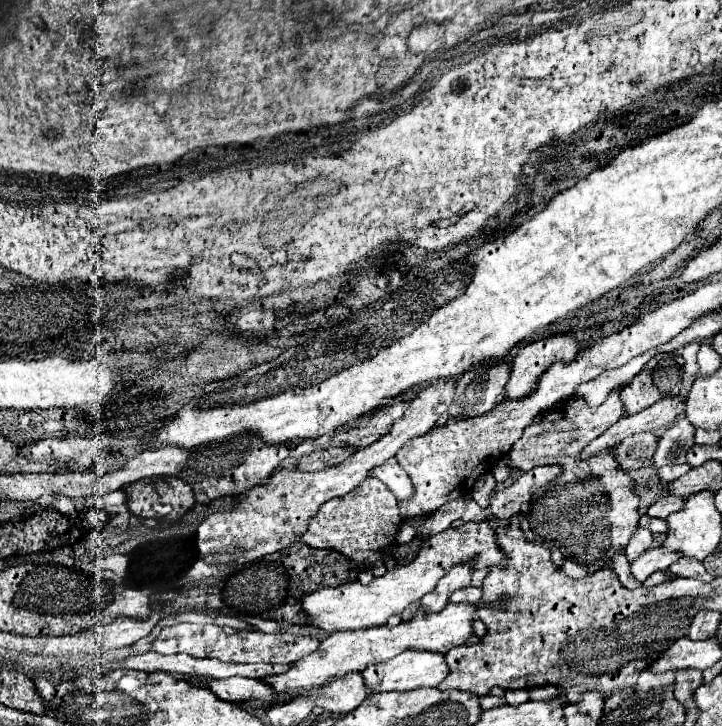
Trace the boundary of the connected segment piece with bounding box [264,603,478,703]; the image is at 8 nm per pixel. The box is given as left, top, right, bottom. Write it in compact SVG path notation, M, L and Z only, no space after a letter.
M448 603L440 613L432 613L424 617L424 611L418 609L416 617L410 623L400 623L392 629L384 627L370 627L370 629L358 629L358 631L336 631L330 637L326 637L318 649L312 655L306 655L304 659L296 661L284 675L274 675L264 679L276 691L282 695L278 703L286 703L288 697L284 697L286 691L302 691L312 685L320 685L326 681L332 681L336 677L342 677L350 671L364 671L368 665L378 665L394 659L396 655L404 651L436 651L436 653L448 653L452 647L464 645L468 637L472 637L472 621L478 619L476 615L478 607L468 605L454 605Z

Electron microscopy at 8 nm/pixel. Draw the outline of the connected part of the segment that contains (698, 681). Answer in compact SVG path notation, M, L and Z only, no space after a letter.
M680 669L676 671L674 697L684 705L690 701L692 693L702 685L702 673L696 669Z

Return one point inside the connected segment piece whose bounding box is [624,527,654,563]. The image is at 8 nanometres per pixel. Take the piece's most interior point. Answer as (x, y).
(643, 539)

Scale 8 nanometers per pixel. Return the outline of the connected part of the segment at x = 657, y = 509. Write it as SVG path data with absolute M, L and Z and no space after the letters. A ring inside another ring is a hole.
M666 495L666 497L660 497L656 503L652 503L648 507L648 515L650 517L658 517L658 519L666 519L668 515L680 511L682 507L684 507L684 499L682 497Z

